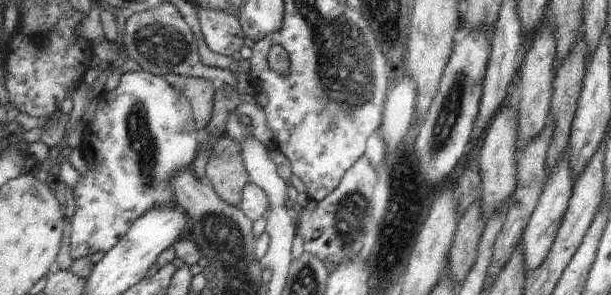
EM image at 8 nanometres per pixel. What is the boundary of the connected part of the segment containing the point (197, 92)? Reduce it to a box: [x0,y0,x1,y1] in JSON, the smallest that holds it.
[164,74,217,133]

